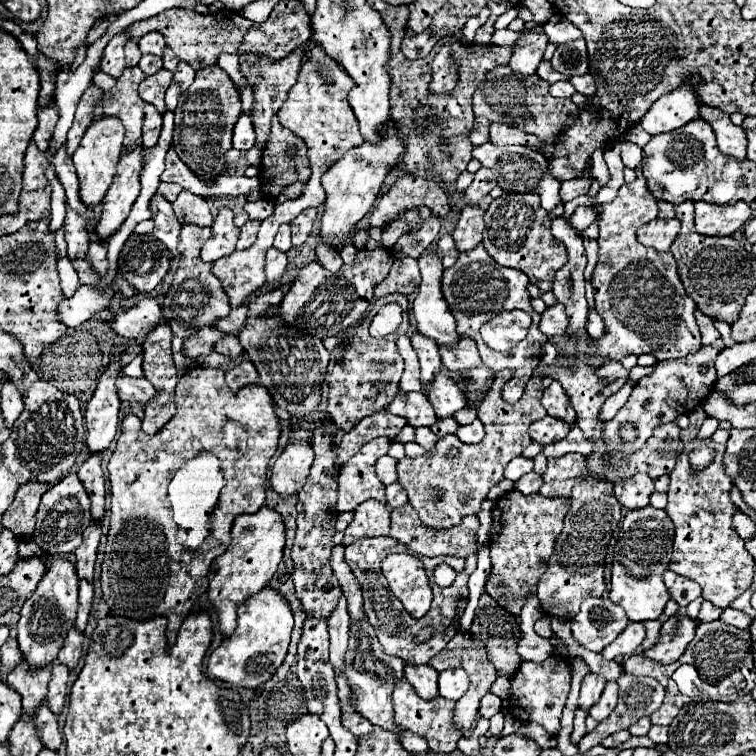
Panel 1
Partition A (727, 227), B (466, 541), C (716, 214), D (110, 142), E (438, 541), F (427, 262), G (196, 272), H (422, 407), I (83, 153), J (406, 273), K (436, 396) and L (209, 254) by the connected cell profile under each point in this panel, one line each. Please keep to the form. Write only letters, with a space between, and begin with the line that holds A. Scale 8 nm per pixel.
A C
B E
D I
F
G
H
J
K
L

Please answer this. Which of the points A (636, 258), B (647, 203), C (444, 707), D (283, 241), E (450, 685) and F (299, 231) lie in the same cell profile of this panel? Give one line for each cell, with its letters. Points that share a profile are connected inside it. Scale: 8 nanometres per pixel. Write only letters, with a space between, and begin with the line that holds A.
A B
C
D
E
F

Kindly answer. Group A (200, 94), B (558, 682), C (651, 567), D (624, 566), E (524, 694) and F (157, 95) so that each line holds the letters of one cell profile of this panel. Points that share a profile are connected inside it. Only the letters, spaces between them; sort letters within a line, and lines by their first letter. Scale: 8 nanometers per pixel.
A
B E
C D
F

